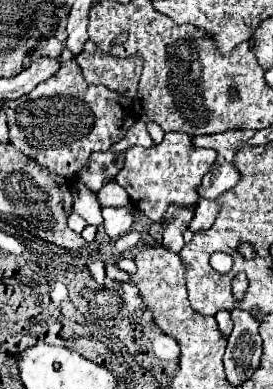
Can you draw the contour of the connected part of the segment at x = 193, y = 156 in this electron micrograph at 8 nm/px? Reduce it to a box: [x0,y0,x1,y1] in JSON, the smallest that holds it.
[116,131,216,223]

